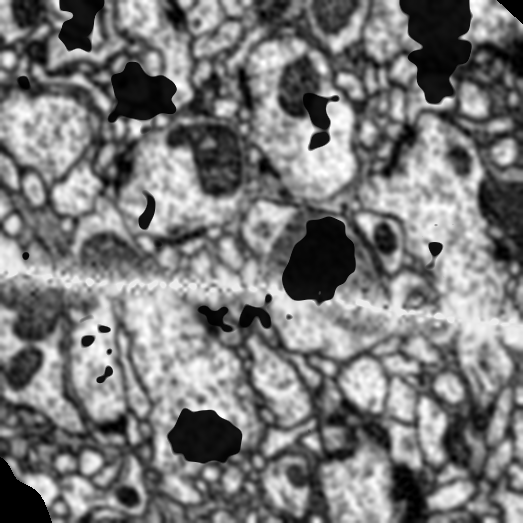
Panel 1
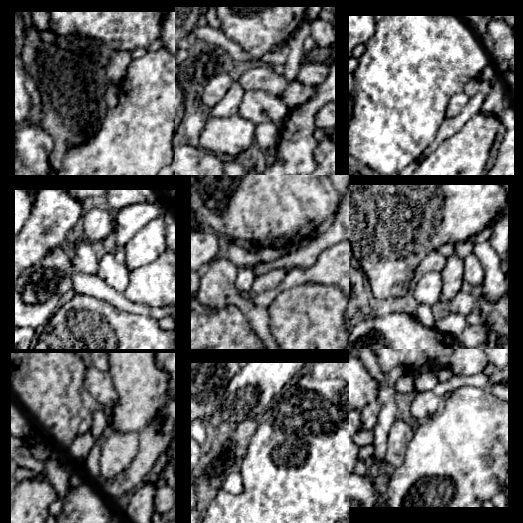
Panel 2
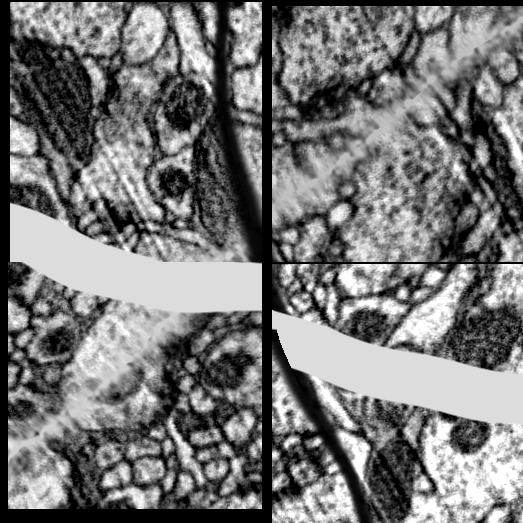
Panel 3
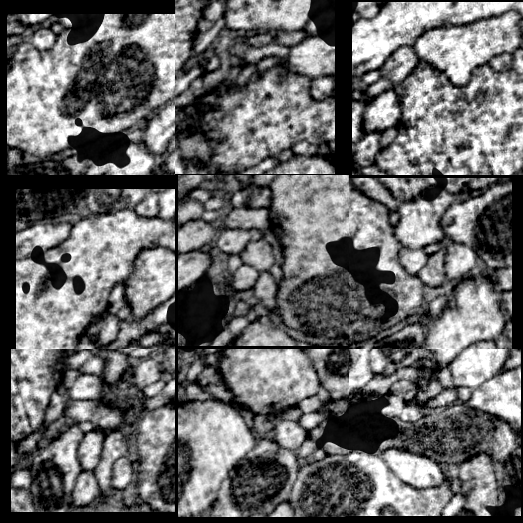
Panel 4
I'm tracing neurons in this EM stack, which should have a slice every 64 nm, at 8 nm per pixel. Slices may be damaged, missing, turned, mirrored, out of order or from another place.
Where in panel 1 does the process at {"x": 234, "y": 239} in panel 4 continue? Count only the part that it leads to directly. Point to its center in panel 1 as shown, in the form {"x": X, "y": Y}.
{"x": 199, "y": 264}

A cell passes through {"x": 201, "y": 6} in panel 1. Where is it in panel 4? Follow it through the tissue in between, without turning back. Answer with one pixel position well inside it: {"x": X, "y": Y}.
{"x": 88, "y": 451}

